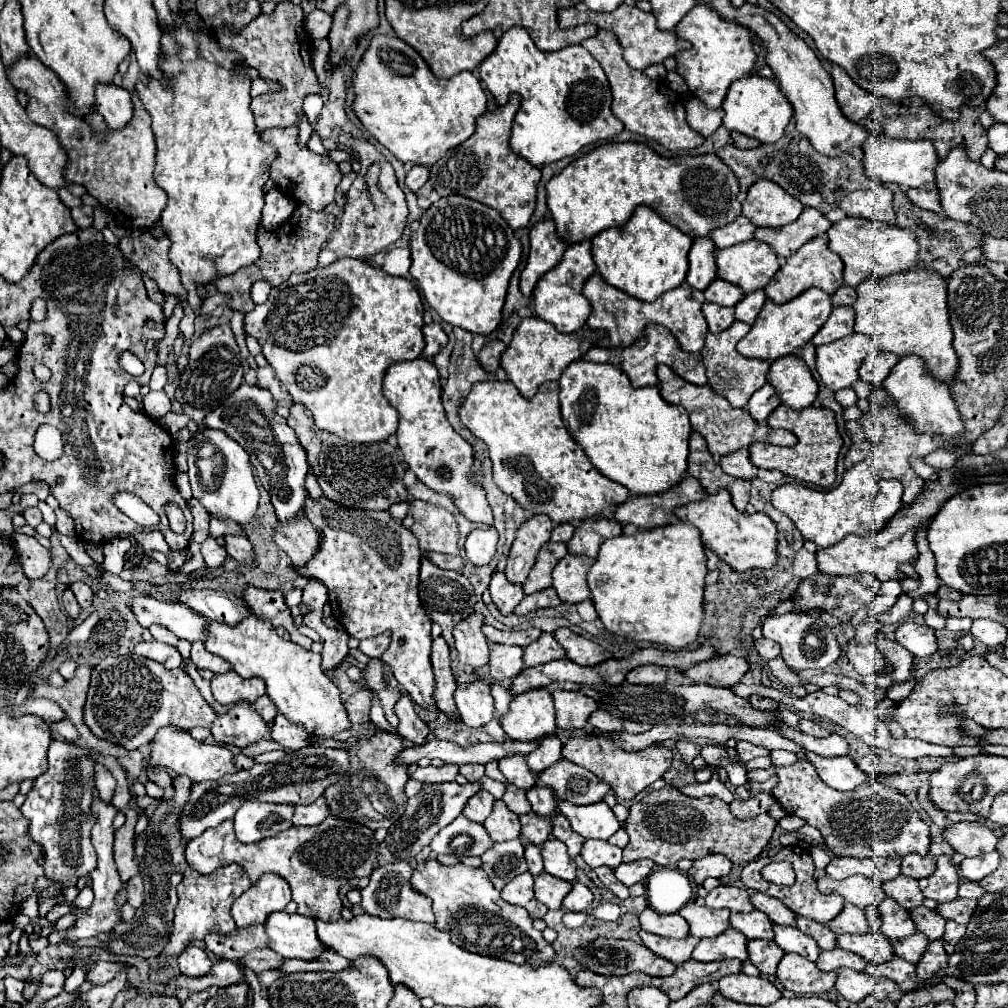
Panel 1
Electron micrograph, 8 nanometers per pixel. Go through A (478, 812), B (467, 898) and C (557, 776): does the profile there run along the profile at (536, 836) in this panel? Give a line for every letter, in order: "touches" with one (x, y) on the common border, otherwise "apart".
A: apart
B: apart
C: apart

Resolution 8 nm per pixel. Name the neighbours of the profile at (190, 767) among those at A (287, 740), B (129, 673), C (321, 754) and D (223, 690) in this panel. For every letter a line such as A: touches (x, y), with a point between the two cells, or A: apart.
A: apart
B: touches (166, 726)
C: touches (215, 780)
D: apart

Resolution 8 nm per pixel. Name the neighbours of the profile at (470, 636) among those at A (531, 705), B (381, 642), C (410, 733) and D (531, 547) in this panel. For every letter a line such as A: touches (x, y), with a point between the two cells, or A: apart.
A: apart
B: apart
C: apart
D: apart

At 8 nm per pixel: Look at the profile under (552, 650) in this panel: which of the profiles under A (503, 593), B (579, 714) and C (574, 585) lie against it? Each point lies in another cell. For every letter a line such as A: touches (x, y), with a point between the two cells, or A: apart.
A: apart
B: apart
C: apart

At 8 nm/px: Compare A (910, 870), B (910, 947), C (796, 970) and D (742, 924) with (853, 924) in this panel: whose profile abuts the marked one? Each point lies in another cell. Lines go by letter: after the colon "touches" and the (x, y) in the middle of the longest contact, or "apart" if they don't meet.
A: apart
B: apart
C: apart
D: apart

